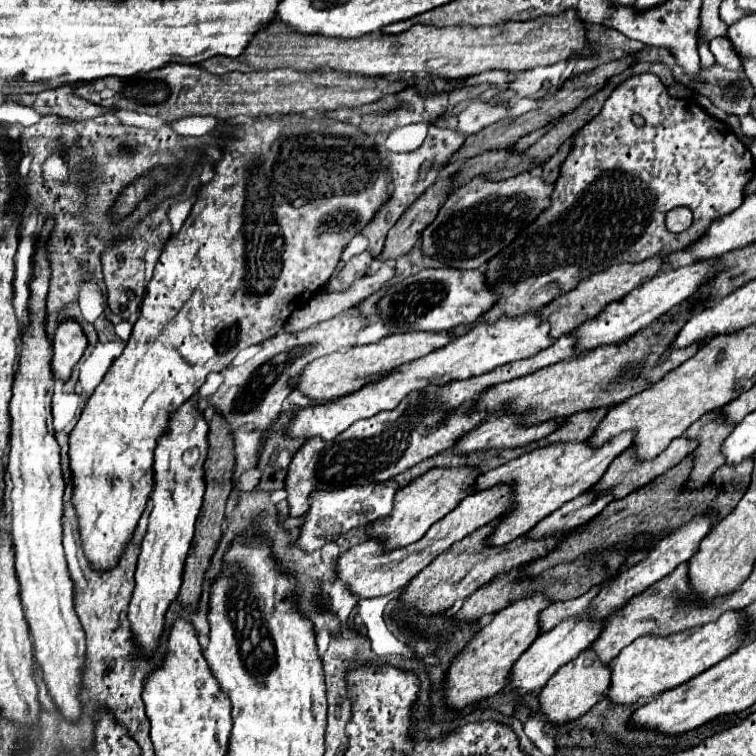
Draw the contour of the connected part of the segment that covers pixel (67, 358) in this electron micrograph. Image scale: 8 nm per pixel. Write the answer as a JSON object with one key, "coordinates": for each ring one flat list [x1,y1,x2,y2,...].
{"coordinates":[[64,320,54,332,54,356,52,356,52,374,60,382,68,382,74,364,82,358,88,340,74,320]]}

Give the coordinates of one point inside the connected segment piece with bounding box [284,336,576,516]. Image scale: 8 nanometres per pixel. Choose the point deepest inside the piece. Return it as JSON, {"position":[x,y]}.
{"position":[425,423]}

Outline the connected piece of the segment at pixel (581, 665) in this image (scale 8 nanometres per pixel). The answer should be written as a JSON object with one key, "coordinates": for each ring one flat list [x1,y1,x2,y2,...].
{"coordinates":[[582,650,578,658,570,660,564,664,550,680,548,684,540,690,538,702,540,702,540,712,546,716,546,720,554,726,568,724,580,716,584,716,598,700,604,696,606,688,610,684,610,666,602,664,594,652]]}

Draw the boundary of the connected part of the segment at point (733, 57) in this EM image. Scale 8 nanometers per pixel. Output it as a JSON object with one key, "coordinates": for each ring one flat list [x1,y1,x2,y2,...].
{"coordinates":[[718,37,709,42,709,48,714,55,716,64,728,68,732,72,742,72,742,62,728,39]]}

